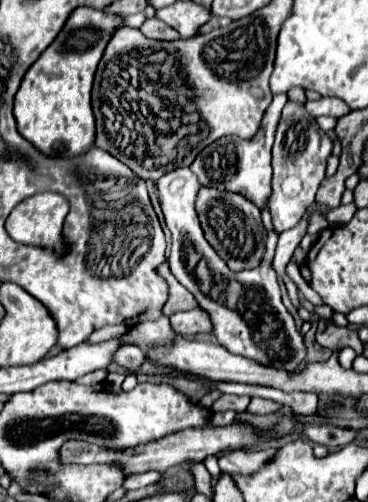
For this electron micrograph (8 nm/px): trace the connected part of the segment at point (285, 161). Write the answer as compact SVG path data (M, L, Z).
M287 103L273 143L273 191L269 197L269 211L273 215L273 227L277 233L297 227L309 205L315 201L315 193L325 179L327 165L327 161L319 157L319 145L321 135L315 117L307 115L305 107L295 107L295 103Z

